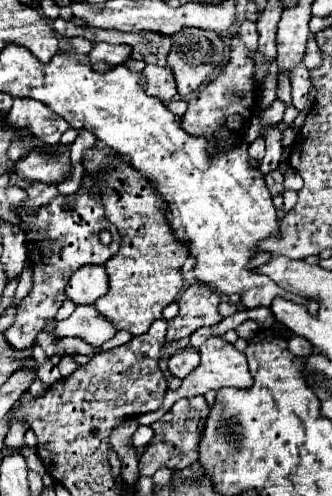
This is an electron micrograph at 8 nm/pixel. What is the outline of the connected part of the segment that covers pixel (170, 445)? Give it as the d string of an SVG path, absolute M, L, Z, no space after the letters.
M203 397L179 399L159 421L151 425L155 431L155 437L149 443L143 457L139 459L139 473L151 477L163 465L169 469L183 469L183 467L189 467L193 461L197 461L199 437L201 437L207 415L209 415L209 405Z

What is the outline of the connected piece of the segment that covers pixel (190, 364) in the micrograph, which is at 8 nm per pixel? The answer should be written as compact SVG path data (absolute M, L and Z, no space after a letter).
M197 349L179 351L179 353L171 355L171 359L169 359L169 371L175 377L187 377L197 365L199 365L199 353L197 353Z

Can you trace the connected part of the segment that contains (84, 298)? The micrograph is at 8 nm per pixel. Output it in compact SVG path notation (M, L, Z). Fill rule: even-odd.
M83 265L83 269L77 269L65 289L67 297L75 303L95 303L101 295L107 293L107 273L101 265Z

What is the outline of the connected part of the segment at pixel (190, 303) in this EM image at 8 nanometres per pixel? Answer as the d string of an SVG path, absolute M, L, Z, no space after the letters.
M191 285L179 297L179 315L169 321L167 339L189 337L203 325L217 325L223 317L217 311L221 295L207 285Z

